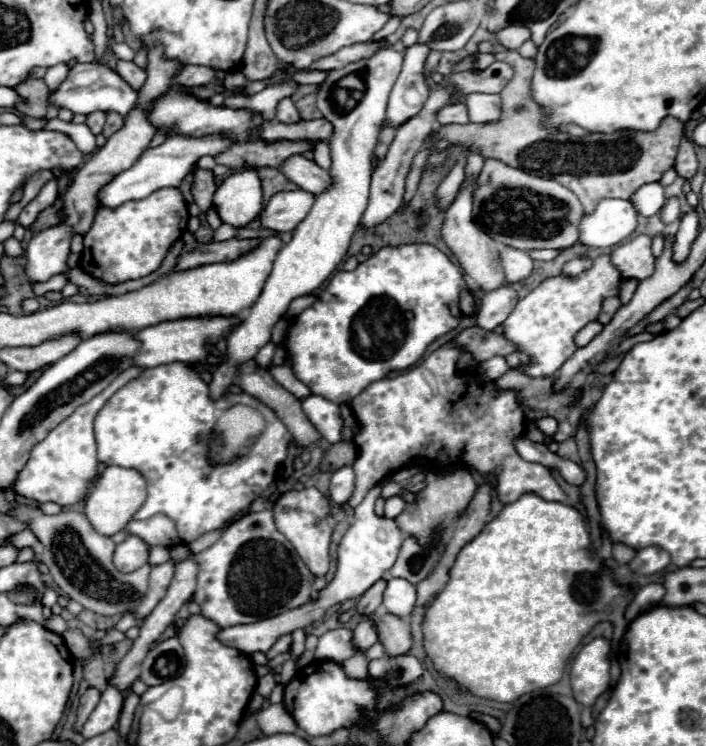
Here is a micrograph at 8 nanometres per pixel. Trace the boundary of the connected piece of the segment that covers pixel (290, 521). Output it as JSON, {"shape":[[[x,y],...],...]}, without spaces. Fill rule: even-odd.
{"shape":[[[302,488],[302,490],[290,490],[284,492],[276,504],[274,504],[274,524],[276,528],[294,544],[298,556],[306,562],[306,566],[312,570],[314,576],[324,576],[328,572],[328,548],[332,540],[332,530],[336,526],[332,512],[330,512],[330,500],[324,496],[318,488]]]}

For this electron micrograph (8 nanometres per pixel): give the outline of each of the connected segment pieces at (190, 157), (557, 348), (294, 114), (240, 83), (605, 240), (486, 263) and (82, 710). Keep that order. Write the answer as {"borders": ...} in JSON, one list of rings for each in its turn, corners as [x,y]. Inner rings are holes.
{"borders":[[[[170,136],[164,144],[156,148],[148,148],[130,170],[120,172],[110,184],[106,184],[98,192],[100,204],[108,208],[116,208],[124,202],[146,198],[154,190],[160,190],[166,186],[180,186],[180,182],[192,172],[200,156],[206,156],[206,154],[216,156],[220,152],[226,152],[226,148],[230,148],[230,144],[236,144],[236,142],[240,140],[222,140],[222,136],[202,136],[202,140],[194,140],[194,136]]],[[[598,256],[594,266],[582,272],[578,278],[548,278],[526,298],[522,298],[502,324],[504,336],[518,344],[518,350],[534,360],[532,364],[522,366],[522,370],[530,376],[554,376],[554,372],[558,372],[558,368],[576,352],[574,334],[588,322],[596,320],[602,300],[618,294],[620,280],[622,276],[610,264],[608,256]]],[[[284,98],[280,104],[278,104],[278,112],[276,112],[276,120],[282,120],[282,124],[298,124],[302,122],[294,102],[290,98]]],[[[234,70],[234,72],[228,72],[226,74],[226,78],[224,78],[224,88],[228,90],[228,92],[238,92],[238,90],[242,90],[246,86],[246,78],[244,78],[244,74],[240,72],[240,70]]],[[[602,200],[596,212],[586,214],[580,222],[580,242],[584,246],[610,248],[634,234],[638,212],[630,200]]],[[[474,182],[464,192],[460,192],[458,198],[452,202],[452,206],[444,212],[444,222],[442,222],[440,234],[442,234],[442,240],[446,242],[446,246],[458,258],[458,262],[464,270],[464,278],[470,284],[470,288],[476,286],[482,292],[492,292],[494,288],[506,286],[506,276],[502,276],[502,264],[500,264],[500,254],[502,254],[504,246],[494,242],[486,232],[482,232],[472,222],[472,190],[474,190]]],[[[90,688],[82,698],[80,698],[80,708],[78,708],[78,722],[76,722],[76,730],[82,730],[82,724],[88,720],[90,712],[96,708],[100,700],[100,692]]]]}

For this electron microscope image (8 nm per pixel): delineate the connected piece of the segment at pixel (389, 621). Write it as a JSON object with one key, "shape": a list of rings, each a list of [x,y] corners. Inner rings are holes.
{"shape":[[[372,614],[368,616],[376,622],[378,638],[386,650],[386,656],[402,656],[410,650],[410,624],[394,614]]]}

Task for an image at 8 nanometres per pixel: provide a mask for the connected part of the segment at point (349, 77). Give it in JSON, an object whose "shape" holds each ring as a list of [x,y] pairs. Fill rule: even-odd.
{"shape":[[[384,48],[368,60],[348,64],[340,70],[332,70],[326,82],[320,84],[316,104],[324,118],[334,124],[334,136],[330,138],[330,174],[334,182],[326,192],[316,196],[312,210],[298,224],[292,234],[292,240],[280,248],[274,260],[274,268],[266,280],[266,288],[258,298],[258,304],[254,304],[254,308],[244,314],[244,320],[228,336],[224,356],[230,356],[230,364],[220,364],[212,372],[210,396],[218,398],[228,392],[228,388],[236,382],[234,364],[242,364],[242,360],[252,360],[258,354],[258,348],[262,348],[262,344],[272,338],[272,328],[286,314],[290,302],[294,298],[316,292],[332,276],[332,272],[348,252],[350,240],[360,226],[362,212],[366,210],[372,176],[370,154],[374,152],[374,146],[378,142],[382,120],[386,118],[388,94],[400,74],[402,58],[402,52],[396,52],[394,48]]]}

